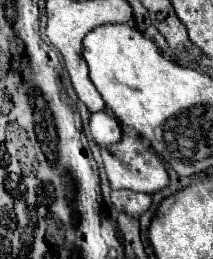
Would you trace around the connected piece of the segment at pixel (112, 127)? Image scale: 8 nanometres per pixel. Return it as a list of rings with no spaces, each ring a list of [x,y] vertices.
[[[101,110],[101,112],[91,114],[89,130],[91,130],[93,140],[95,140],[99,146],[115,144],[115,142],[121,138],[121,124],[119,124],[117,118],[115,118],[111,112],[107,112],[107,110]]]

